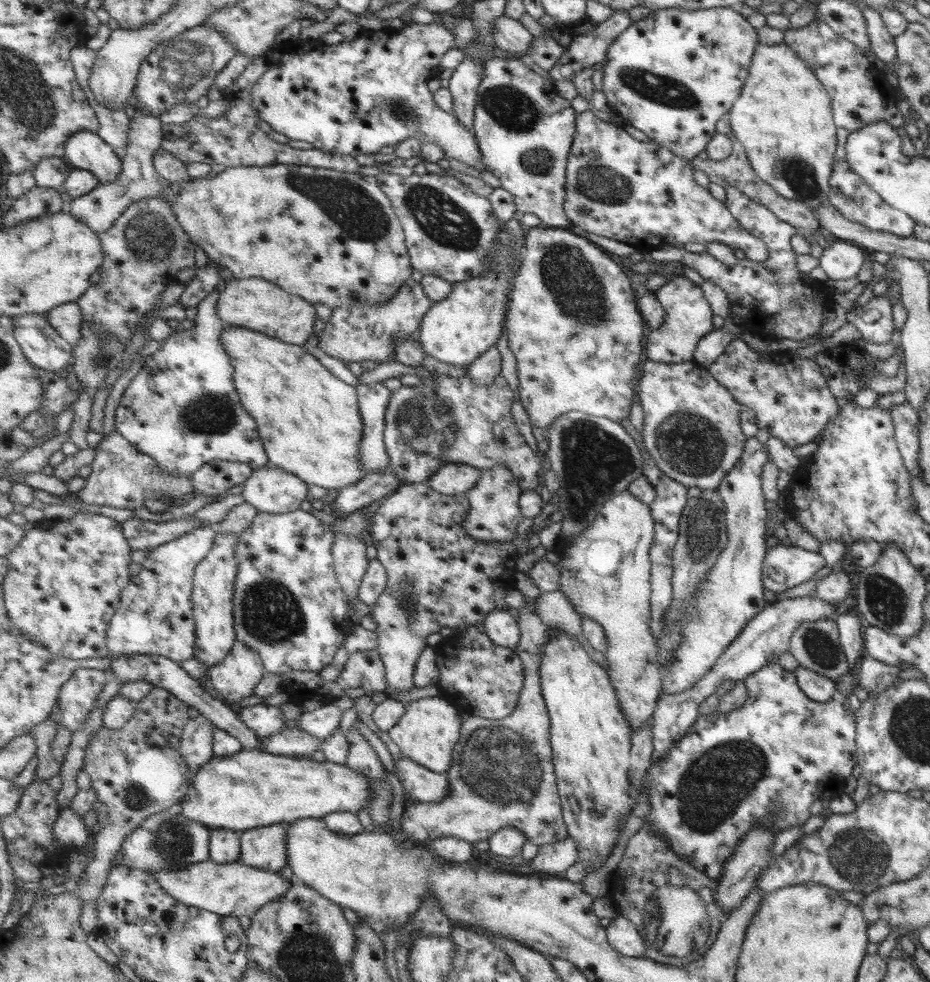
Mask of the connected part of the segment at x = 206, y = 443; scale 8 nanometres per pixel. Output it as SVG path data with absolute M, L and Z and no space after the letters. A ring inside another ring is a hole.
M215 289L202 303L198 306L198 320L191 329L179 330L173 332L167 339L163 340L160 349L151 356L142 360L142 366L137 375L131 380L129 386L125 389L120 403L115 412L116 429L133 444L137 445L141 452L152 456L157 464L160 464L167 472L172 474L193 474L199 470L204 464L209 464L213 460L233 460L252 465L259 468L269 464L268 453L264 447L264 441L261 440L258 424L253 415L244 407L243 401L240 399L240 393L236 387L236 368L233 368L232 357L229 356L227 349L223 345L223 332L227 327L226 322L220 317L217 310L217 303L220 299L220 292Z

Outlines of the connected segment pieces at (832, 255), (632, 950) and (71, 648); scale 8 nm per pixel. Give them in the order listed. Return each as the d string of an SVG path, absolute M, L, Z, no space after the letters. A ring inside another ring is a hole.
M832 238L829 239L828 247L822 250L818 266L827 275L829 283L832 283L855 277L867 255L859 246Z
M619 916L607 926L609 942L622 954L628 957L646 956L647 941L632 920Z
M79 511L70 519L43 522L43 528L30 527L20 546L6 556L10 560L10 569L2 588L15 631L59 657L74 660L110 657L108 631L120 608L121 592L132 580L129 564L133 551L124 535L122 522L101 514Z

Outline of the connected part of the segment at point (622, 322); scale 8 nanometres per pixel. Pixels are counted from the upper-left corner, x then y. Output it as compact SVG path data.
M531 227L527 229L525 249L513 281L505 329L517 362L518 396L531 426L548 430L558 416L572 410L617 422L629 418L633 406L639 403L635 384L640 384L637 376L642 369L637 366L643 362L645 320L623 266L609 252L569 229Z

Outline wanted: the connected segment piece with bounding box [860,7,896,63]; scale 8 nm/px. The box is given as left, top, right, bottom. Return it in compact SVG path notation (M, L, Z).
M863 7L860 11L865 19L865 28L870 44L869 50L884 63L895 62L896 48L894 40L883 26L879 10Z

